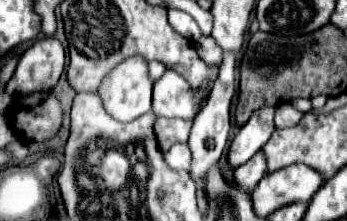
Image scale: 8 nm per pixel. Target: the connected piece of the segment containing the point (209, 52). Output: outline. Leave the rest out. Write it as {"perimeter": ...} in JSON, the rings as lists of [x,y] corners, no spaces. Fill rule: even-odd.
{"perimeter":[[[201,37],[201,57],[203,61],[207,63],[215,63],[219,65],[221,63],[221,47],[215,43],[215,39],[211,37]]]}

